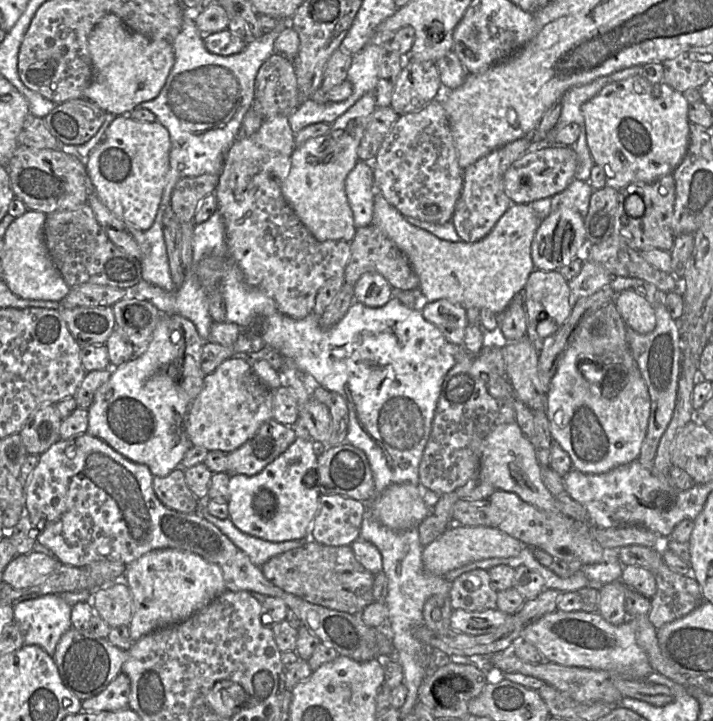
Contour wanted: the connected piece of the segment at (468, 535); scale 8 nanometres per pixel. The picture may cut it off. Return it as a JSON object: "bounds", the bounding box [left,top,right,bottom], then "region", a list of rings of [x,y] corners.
{"bounds":[422,525,525,576],"region":[[[452,525],[423,549],[422,562],[425,572],[445,576],[448,572],[466,564],[488,558],[510,558],[517,556],[525,545],[507,533],[489,526],[467,527]]]}

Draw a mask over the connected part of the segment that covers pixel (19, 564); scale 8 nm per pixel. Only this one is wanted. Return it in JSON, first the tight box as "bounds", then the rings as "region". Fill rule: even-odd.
{"bounds":[1,551,60,589],"region":[[[31,551],[17,555],[1,573],[1,579],[14,589],[25,589],[49,576],[60,565],[54,556]]]}

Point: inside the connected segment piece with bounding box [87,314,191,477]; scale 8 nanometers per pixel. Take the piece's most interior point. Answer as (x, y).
(141, 410)

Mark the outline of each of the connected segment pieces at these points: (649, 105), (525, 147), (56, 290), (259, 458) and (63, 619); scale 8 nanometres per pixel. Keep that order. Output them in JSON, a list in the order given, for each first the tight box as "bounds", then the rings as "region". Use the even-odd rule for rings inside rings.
[{"bounds":[582,74,690,190],"region":[[[637,74],[604,86],[582,106],[587,144],[595,164],[601,166],[606,185],[621,190],[630,183],[651,183],[672,174],[687,153],[690,138],[689,102],[664,81],[651,83]]]},{"bounds":[451,137,531,243],"region":[[[522,137],[494,149],[469,165],[463,172],[463,189],[451,219],[460,240],[474,243],[484,238],[511,206],[504,190],[504,174],[509,166],[531,149],[531,137]]]},{"bounds":[1,209,70,302],"region":[[[28,209],[9,225],[3,237],[4,258],[1,279],[11,292],[20,298],[61,302],[69,293],[70,287],[48,253],[44,241],[45,222],[44,212]]]},{"bounds":[227,419,296,476],"region":[[[274,419],[265,421],[249,440],[227,454],[227,473],[248,476],[259,473],[280,456],[296,437],[292,426]]]},{"bounds":[14,594,72,657],"region":[[[48,594],[14,604],[14,622],[18,625],[24,645],[37,645],[53,657],[61,636],[72,627],[71,606],[59,594]]]}]

